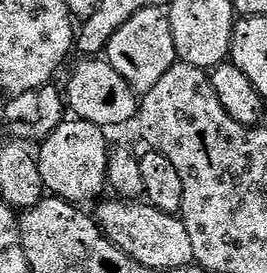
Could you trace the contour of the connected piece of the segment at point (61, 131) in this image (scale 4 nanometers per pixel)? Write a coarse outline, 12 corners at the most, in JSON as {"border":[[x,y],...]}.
{"border":[[63,120],[36,160],[45,192],[86,203],[107,188],[103,126]]}

